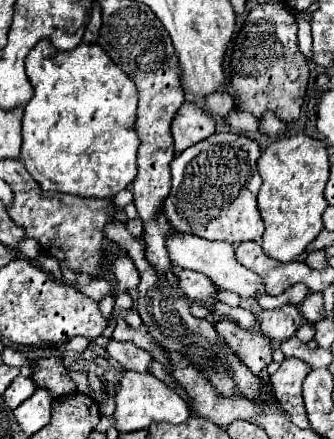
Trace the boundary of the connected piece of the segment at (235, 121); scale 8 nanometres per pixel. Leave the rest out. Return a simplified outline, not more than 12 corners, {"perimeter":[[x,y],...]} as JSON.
{"perimeter":[[232,109],[226,123],[244,133],[258,133],[258,119]]}

